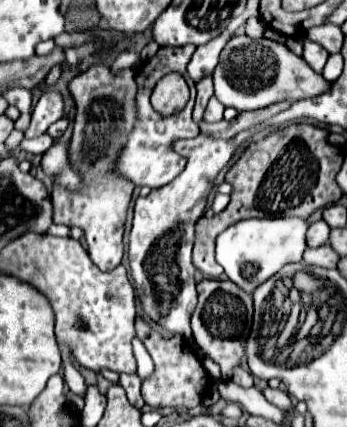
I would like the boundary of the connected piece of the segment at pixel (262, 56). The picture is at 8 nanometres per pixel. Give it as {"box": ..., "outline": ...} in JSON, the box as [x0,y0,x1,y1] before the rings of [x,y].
{"box":[213,34,329,110],"outline":[[[245,34],[233,36],[221,52],[219,64],[213,72],[215,82],[215,98],[223,106],[245,110],[259,110],[273,102],[291,100],[297,102],[301,98],[311,98],[329,88],[329,82],[313,72],[301,56],[295,56],[287,46],[273,40],[253,40]]]}

